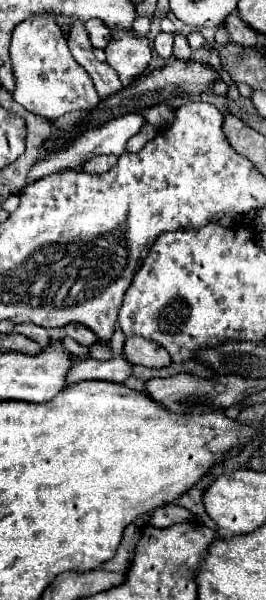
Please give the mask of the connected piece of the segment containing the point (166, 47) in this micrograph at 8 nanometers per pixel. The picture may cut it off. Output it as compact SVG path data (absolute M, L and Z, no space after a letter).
M160 32L154 40L154 50L162 56L162 58L170 58L172 56L172 44L174 44L174 34L166 34L166 32Z

